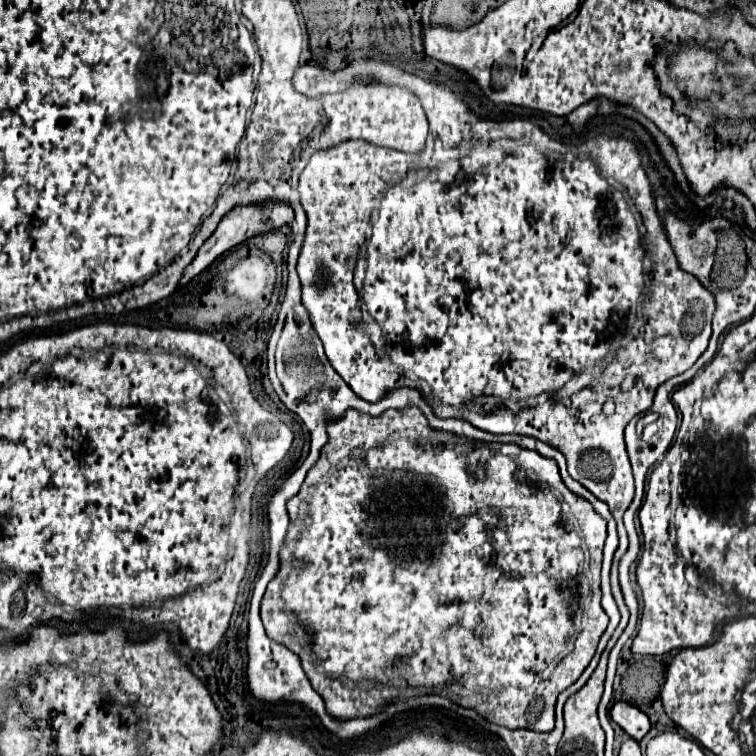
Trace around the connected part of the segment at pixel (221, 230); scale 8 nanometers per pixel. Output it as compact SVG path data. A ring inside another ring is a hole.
M262 204L262 208L254 208L254 206L242 206L242 208L234 208L216 228L216 232L200 246L194 262L184 270L182 278L180 278L180 284L178 286L184 286L188 284L194 276L198 276L202 270L206 270L218 256L222 256L224 252L228 252L230 248L242 244L244 240L252 238L252 236L258 236L258 234L264 234L264 232L270 232L270 230L276 230L280 226L290 226L294 222L294 212L292 208L286 208L286 204Z

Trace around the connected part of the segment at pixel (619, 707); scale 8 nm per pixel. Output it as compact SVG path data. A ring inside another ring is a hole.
M616 702L610 710L610 716L634 740L642 740L646 736L646 732L650 730L648 716L640 708L636 708L628 702Z

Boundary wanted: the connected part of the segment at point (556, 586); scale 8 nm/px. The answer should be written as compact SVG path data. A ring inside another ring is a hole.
M408 406L402 410L390 408L382 416L374 416L374 418L354 408L346 410L344 414L346 416L326 420L328 442L322 448L319 460L308 471L300 492L288 502L288 514L292 520L290 526L294 526L294 540L298 540L298 532L300 528L303 529L294 552L290 552L286 544L280 546L280 570L270 580L260 604L260 618L264 622L266 634L300 657L302 668L308 680L312 682L312 688L322 696L326 704L326 712L330 712L330 716L340 722L360 718L360 716L362 718L374 716L382 710L384 704L396 699L438 694L448 697L460 706L476 710L490 724L498 724L510 730L528 728L536 732L550 732L554 728L556 698L562 690L570 686L566 684L566 680L570 680L566 672L574 672L570 664L562 664L562 656L570 652L570 644L574 644L574 640L578 638L578 630L582 628L584 618L588 616L588 606L592 602L592 584L594 584L594 604L600 604L598 572L602 564L602 546L606 538L604 518L594 512L592 504L572 494L564 486L562 478L558 476L556 462L540 456L538 452L530 452L516 444L496 446L496 444L470 440L466 436L432 430L418 406ZM356 682L370 682L370 686L360 688L356 686Z

